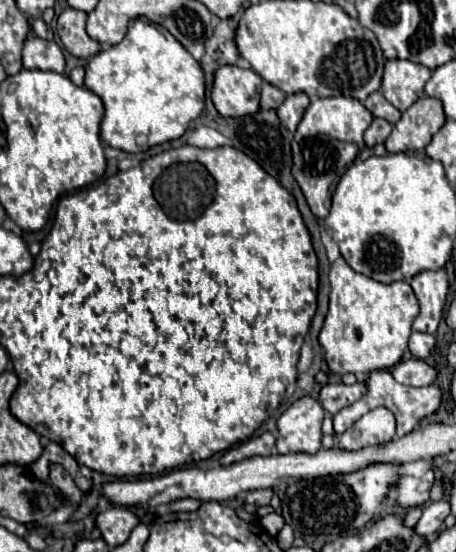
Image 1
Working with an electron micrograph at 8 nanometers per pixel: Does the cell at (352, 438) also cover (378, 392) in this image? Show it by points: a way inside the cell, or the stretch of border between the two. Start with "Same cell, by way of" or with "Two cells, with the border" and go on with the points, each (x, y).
Two cells, with the border (334, 435), (343, 434), (349, 427), (353, 426), (357, 419), (360, 419), (371, 409), (386, 407), (393, 413), (396, 419), (396, 438)

